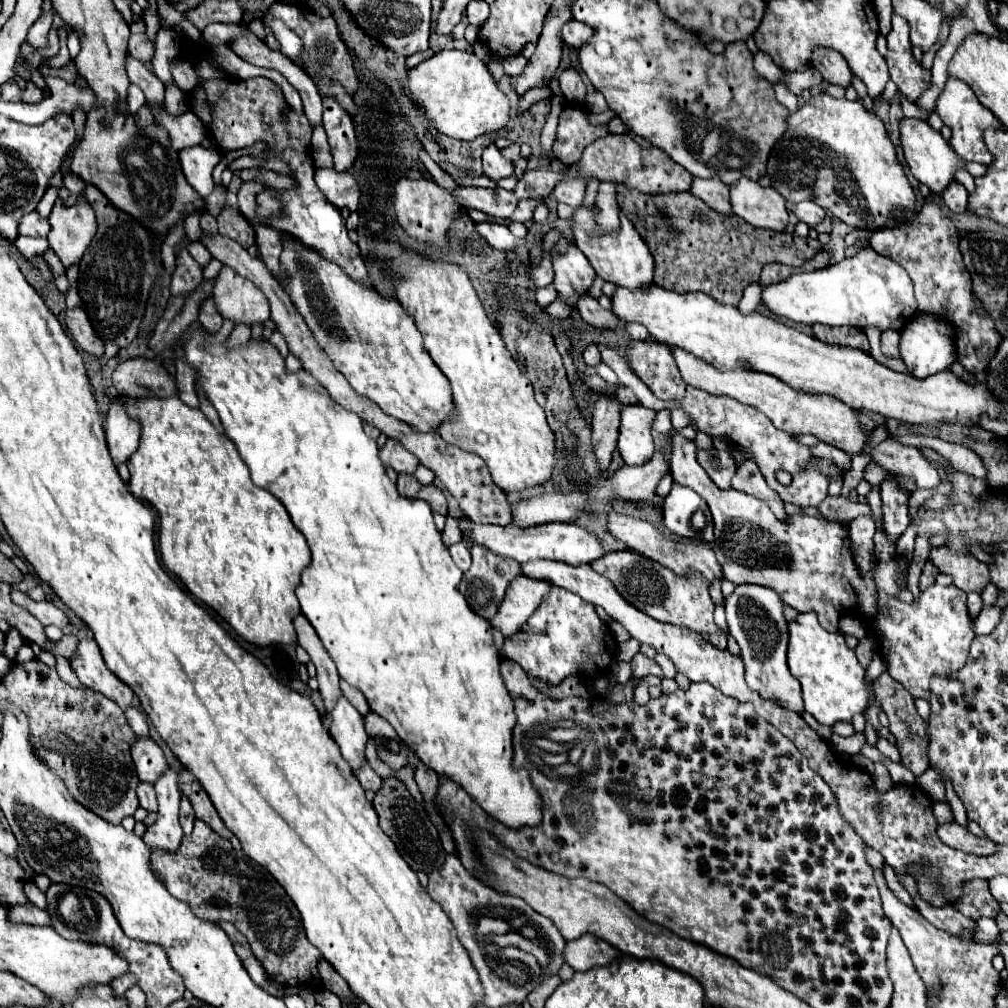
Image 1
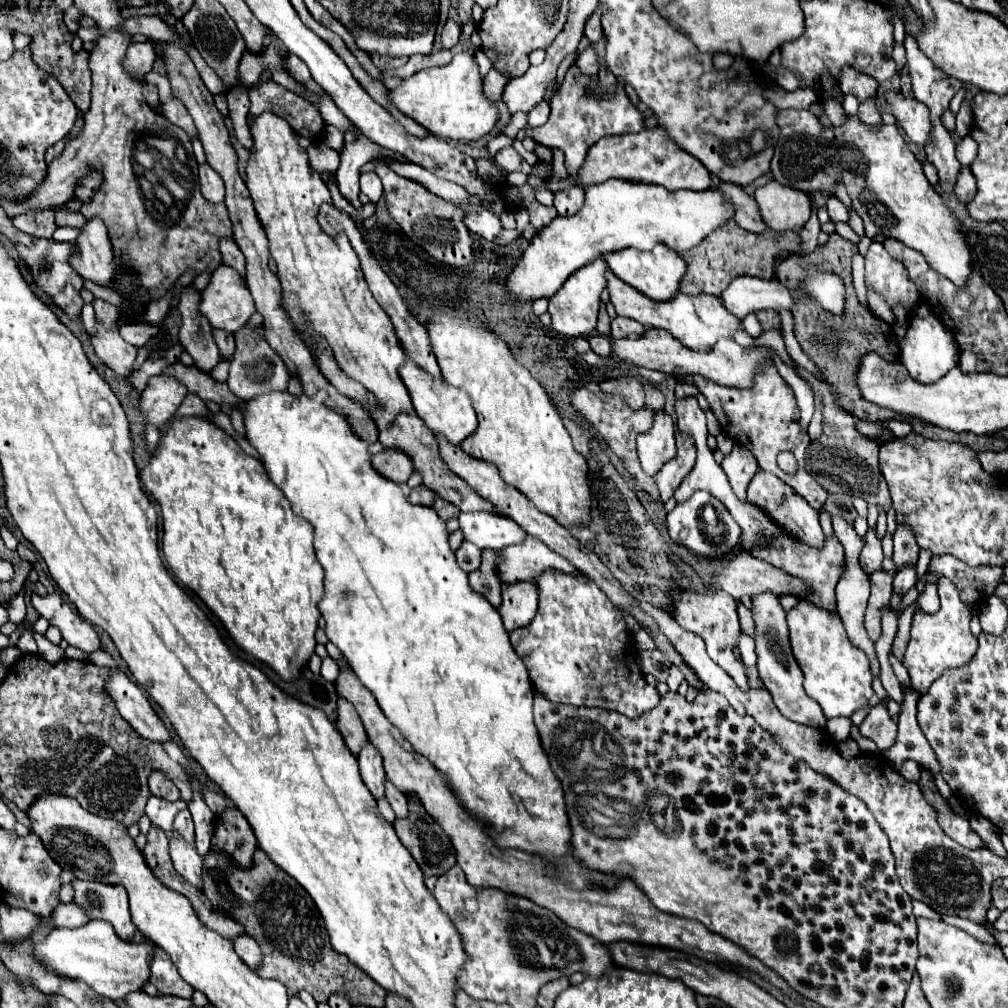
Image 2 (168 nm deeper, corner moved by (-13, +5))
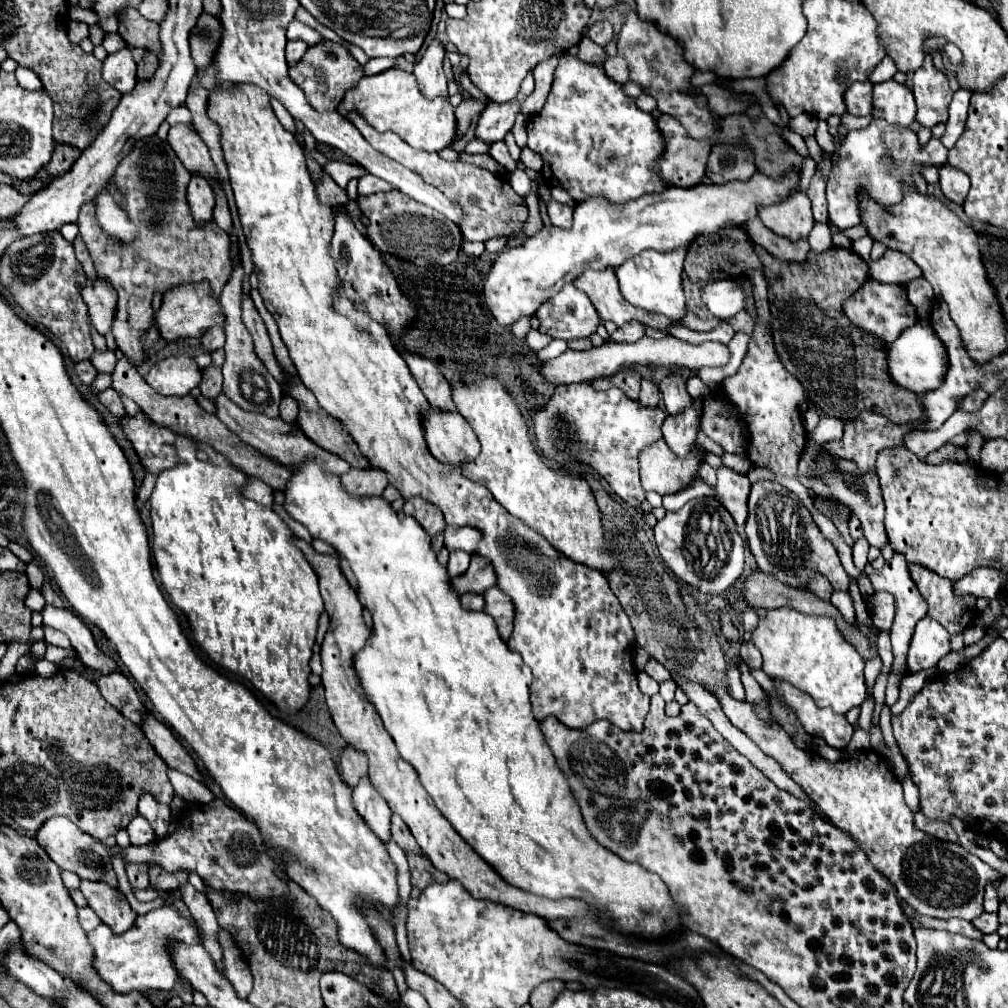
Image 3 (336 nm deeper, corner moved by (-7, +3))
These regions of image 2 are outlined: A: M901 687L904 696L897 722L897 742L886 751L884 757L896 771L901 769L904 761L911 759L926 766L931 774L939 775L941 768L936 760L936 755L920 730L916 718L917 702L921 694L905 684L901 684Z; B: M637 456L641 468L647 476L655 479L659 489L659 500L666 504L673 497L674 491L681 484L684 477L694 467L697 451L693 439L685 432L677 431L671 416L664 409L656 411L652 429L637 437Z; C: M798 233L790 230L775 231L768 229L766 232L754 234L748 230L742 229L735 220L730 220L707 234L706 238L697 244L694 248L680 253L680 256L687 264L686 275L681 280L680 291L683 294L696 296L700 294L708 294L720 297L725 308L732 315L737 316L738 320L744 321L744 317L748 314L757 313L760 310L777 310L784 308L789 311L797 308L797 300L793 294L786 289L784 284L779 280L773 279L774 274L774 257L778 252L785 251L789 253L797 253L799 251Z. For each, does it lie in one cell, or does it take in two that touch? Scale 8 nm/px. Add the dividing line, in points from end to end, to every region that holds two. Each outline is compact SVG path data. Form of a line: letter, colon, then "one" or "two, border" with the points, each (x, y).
A: one
B: two, border (676, 430), (674, 432), (676, 454), (655, 474), (655, 477)
C: two, border (773, 279), (740, 275), (719, 296)

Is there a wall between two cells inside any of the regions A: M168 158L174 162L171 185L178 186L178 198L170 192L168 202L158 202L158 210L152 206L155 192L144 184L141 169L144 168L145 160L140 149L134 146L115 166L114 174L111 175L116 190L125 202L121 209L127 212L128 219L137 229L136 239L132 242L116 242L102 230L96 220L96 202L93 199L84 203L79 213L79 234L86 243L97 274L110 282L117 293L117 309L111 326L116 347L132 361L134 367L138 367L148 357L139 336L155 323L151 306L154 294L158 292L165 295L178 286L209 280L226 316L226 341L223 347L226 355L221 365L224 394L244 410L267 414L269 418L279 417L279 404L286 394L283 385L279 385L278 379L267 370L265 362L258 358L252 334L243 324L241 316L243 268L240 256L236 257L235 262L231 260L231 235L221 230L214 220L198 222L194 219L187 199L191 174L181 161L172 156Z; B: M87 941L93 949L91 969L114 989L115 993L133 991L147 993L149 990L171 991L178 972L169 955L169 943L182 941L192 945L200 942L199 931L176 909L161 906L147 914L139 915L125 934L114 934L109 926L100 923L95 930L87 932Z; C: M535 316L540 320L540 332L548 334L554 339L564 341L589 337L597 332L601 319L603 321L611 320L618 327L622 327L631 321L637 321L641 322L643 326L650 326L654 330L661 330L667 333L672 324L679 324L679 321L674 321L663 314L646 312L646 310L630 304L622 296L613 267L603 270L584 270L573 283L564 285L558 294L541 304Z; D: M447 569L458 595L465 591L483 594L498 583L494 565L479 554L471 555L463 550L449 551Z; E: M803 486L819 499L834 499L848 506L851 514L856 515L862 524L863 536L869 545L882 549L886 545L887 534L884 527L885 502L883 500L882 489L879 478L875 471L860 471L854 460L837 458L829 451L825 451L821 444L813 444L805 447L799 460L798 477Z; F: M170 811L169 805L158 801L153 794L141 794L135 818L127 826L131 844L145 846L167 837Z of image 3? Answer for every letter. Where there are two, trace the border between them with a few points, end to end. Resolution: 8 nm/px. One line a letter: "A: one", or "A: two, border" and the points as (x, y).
A: two, border (235, 262), (230, 276), (218, 296)
B: one
C: two, border (572, 283), (589, 298), (597, 315), (601, 318)
D: two, border (471, 555), (469, 565), (465, 571), (451, 578)
E: one
F: two, border (137, 813), (140, 813), (149, 822), (157, 839)

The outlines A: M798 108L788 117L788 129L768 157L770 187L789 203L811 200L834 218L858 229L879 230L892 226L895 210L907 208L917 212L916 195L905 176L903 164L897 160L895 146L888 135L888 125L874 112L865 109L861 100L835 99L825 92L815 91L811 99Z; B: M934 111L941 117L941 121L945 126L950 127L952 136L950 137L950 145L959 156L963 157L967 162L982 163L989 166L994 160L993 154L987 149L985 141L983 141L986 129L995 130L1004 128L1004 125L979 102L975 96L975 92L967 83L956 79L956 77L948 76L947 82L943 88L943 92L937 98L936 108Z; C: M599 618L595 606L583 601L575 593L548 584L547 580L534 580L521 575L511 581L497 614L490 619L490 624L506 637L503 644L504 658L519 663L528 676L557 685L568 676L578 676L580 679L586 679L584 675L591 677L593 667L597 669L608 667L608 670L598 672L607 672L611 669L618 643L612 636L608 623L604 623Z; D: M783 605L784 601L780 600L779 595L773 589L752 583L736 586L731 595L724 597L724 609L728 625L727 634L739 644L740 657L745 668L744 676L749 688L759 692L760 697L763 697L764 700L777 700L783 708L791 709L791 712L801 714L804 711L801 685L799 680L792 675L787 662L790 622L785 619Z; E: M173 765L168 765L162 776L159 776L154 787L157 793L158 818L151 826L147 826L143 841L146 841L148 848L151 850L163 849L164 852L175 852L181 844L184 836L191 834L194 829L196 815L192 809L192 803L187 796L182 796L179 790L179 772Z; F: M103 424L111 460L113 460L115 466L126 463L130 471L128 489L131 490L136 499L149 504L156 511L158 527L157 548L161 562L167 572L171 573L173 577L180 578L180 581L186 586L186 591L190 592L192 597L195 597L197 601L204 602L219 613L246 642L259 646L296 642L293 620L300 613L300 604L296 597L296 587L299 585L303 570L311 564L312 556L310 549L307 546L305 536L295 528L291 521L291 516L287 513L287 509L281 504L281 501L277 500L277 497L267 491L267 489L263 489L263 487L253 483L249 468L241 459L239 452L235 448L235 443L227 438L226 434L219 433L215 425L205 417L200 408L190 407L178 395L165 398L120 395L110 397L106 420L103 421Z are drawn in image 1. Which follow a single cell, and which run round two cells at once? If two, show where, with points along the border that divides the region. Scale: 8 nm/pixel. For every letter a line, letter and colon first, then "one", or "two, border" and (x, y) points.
A: one
B: one
C: two, border (554, 586), (539, 602), (537, 608), (519, 630), (506, 637)
D: one
E: two, border (182, 796), (179, 801), (178, 823), (184, 835)
F: two, border (109, 405), (119, 403), (126, 414), (139, 426), (137, 448), (128, 457), (126, 462)

